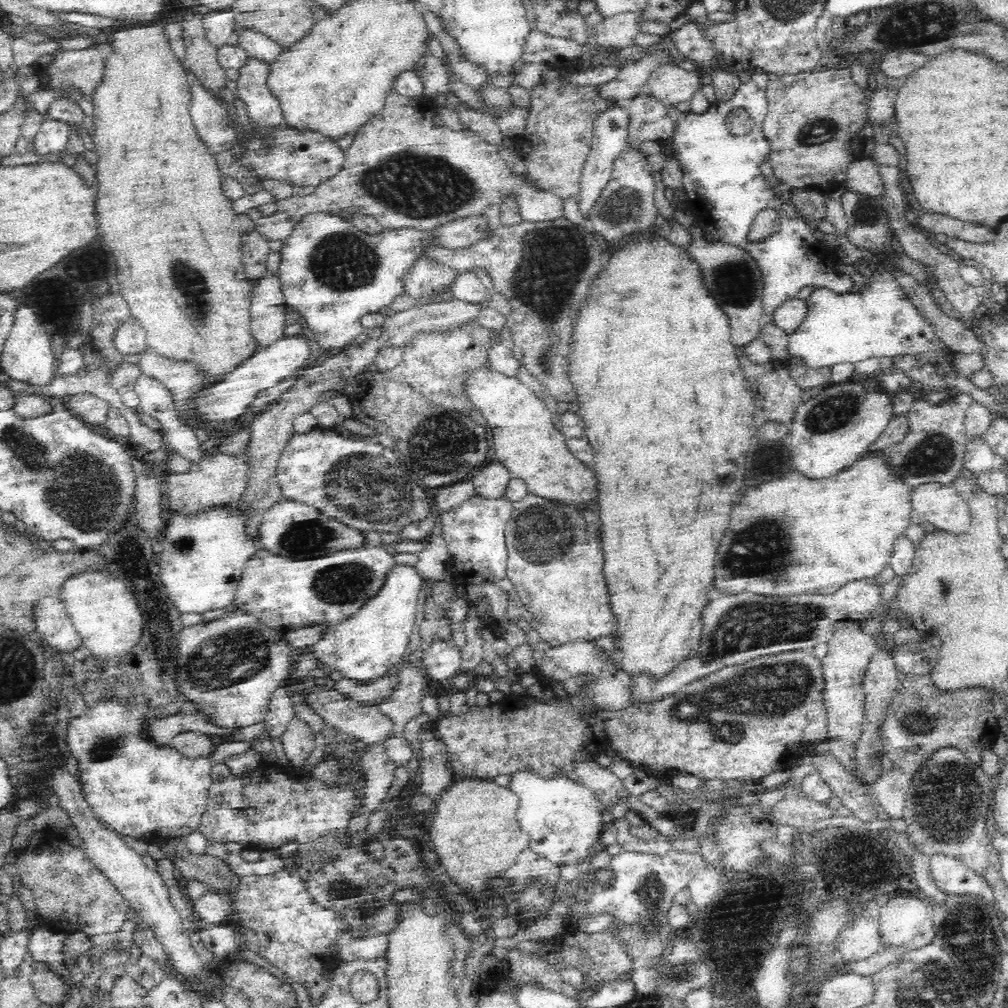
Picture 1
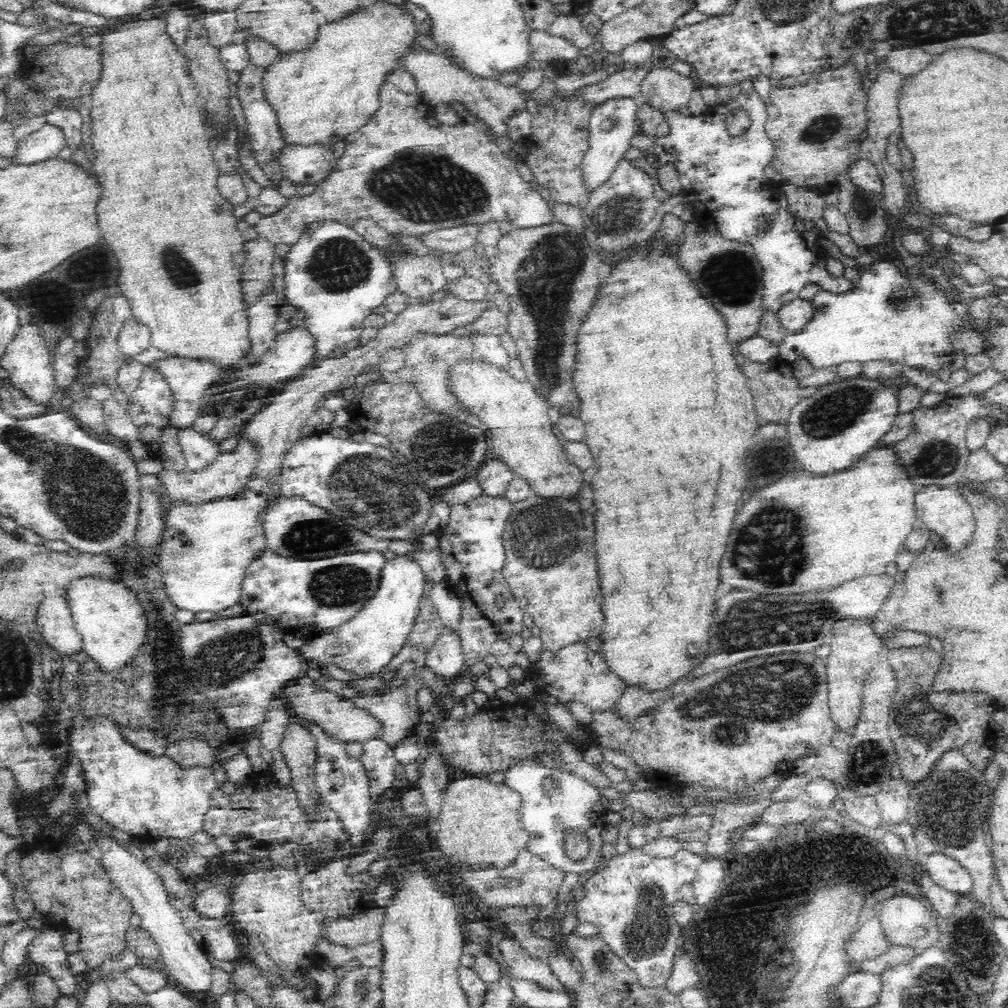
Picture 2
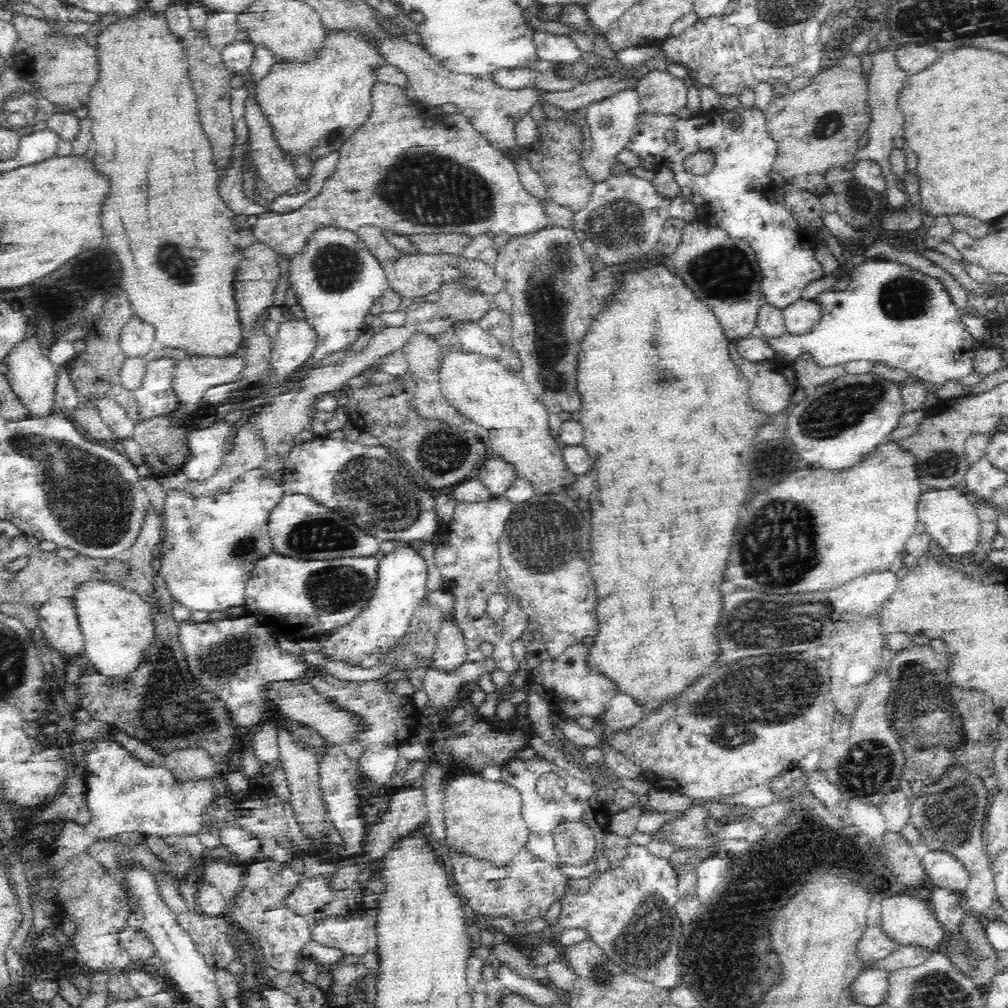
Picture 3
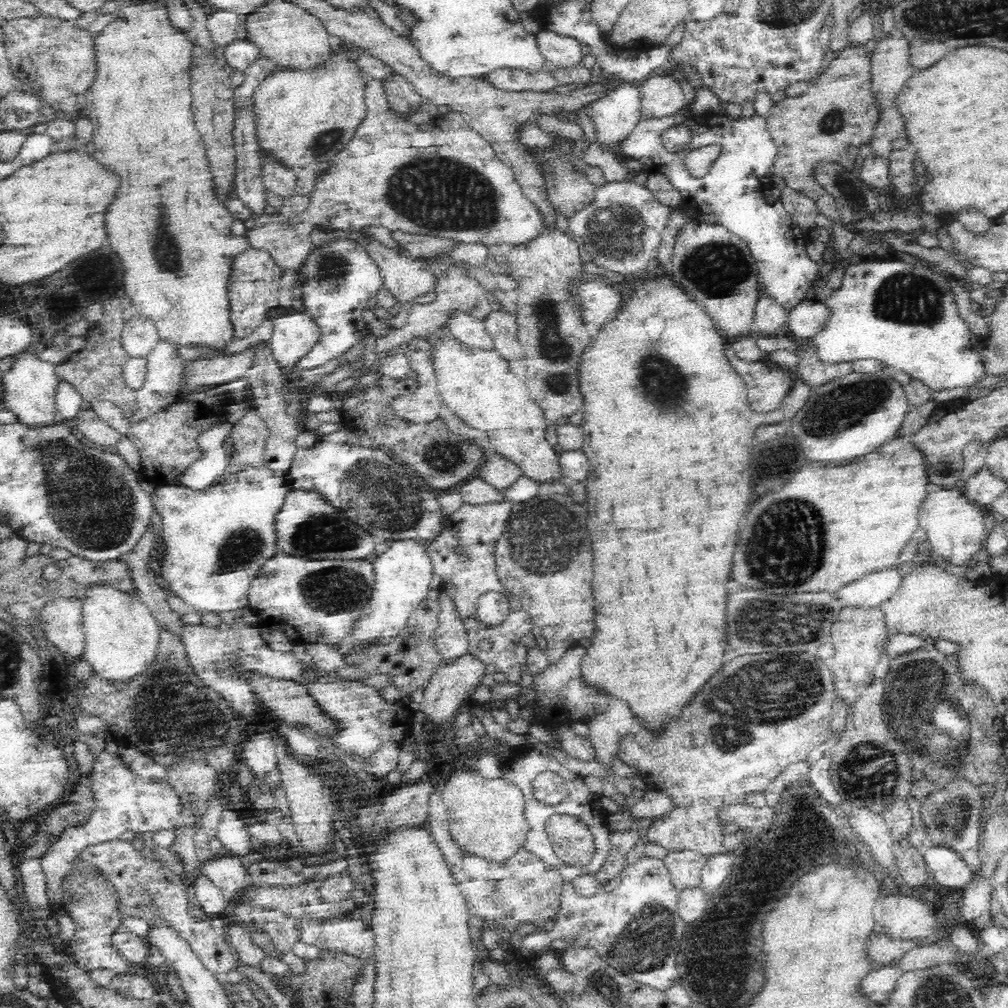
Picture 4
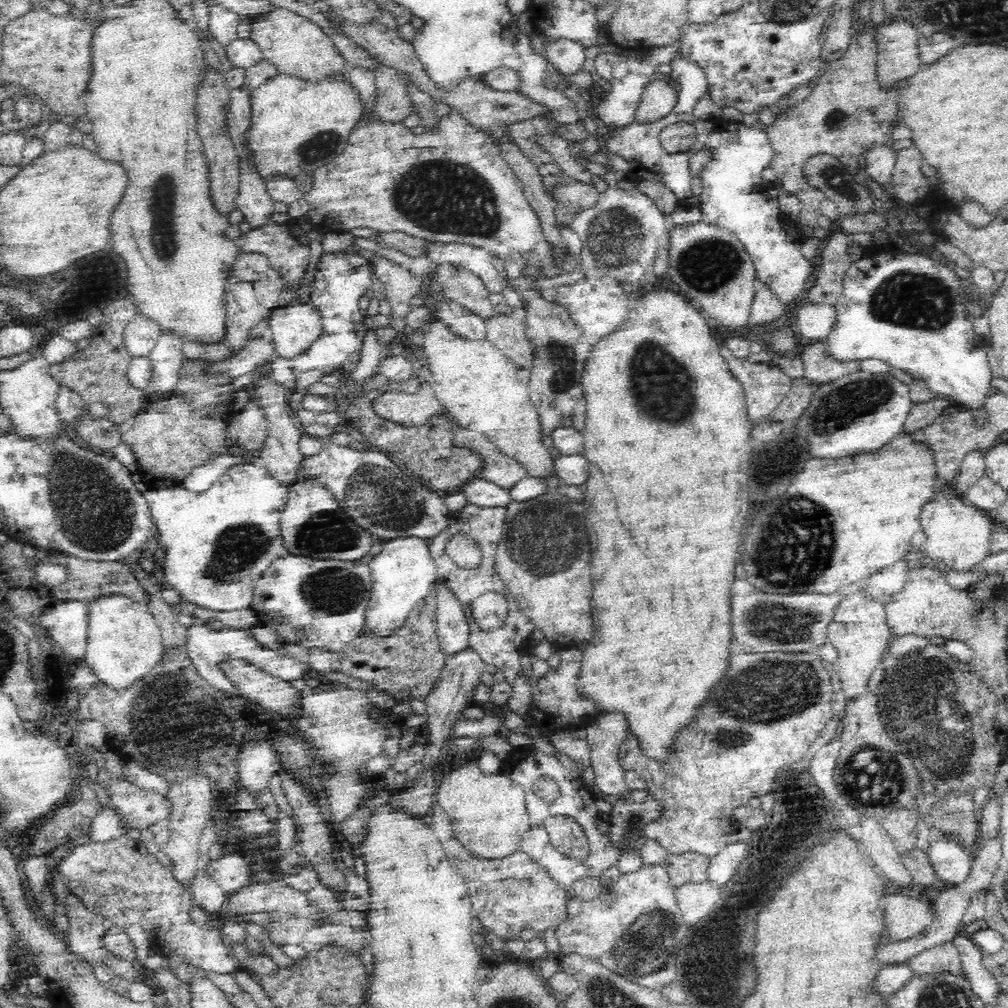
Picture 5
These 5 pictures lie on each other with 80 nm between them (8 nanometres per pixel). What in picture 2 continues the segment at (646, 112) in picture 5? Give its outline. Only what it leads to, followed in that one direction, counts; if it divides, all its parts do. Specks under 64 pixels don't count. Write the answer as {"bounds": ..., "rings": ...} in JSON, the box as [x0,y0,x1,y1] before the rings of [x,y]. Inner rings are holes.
{"bounds":[635,68,700,112],"rings":[[[672,68],[652,69],[641,85],[641,92],[635,97],[637,103],[648,102],[664,112],[678,110],[690,102],[692,92],[700,88],[694,75],[684,76]]]}

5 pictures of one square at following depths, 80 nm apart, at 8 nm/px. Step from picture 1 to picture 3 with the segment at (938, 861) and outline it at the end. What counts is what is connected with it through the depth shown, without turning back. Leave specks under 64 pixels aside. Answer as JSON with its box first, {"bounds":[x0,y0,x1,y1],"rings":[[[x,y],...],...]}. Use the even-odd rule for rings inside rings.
{"bounds":[922,851,972,894],"rings":[[[926,851],[922,862],[928,878],[940,888],[963,894],[968,884],[972,882],[964,865],[947,852]]]}

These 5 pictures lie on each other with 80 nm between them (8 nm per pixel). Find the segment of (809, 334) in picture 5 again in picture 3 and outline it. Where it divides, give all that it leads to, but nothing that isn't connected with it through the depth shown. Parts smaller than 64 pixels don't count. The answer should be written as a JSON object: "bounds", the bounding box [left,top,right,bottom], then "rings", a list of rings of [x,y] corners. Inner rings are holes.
{"bounds":[781,298,821,336],"rings":[[[801,298],[781,311],[787,332],[796,336],[807,333],[821,315],[820,305],[815,300]]]}

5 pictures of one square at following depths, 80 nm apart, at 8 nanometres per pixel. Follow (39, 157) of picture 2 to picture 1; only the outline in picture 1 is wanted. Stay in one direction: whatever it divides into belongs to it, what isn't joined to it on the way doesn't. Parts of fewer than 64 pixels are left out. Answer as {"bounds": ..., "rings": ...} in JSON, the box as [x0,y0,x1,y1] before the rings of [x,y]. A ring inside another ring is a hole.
{"bounds":[30,117,76,154],"rings":[[[48,117],[42,122],[30,150],[36,154],[52,154],[51,152],[65,149],[69,140],[70,132],[76,128],[74,123]]]}

